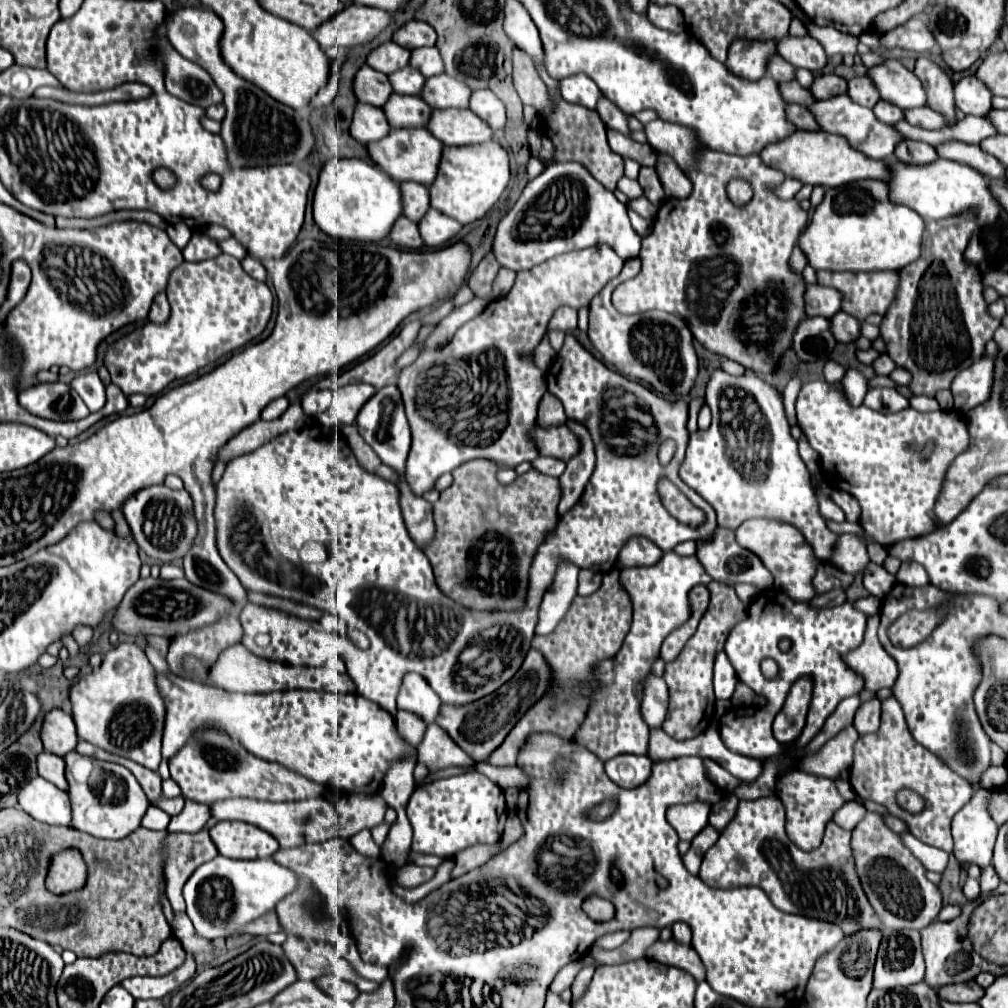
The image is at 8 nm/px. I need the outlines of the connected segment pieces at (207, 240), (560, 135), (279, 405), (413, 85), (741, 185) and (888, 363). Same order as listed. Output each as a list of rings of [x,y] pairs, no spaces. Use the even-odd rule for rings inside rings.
[[[194,233],[192,239],[188,241],[188,245],[182,249],[182,257],[184,261],[204,261],[204,259],[212,259],[218,257],[222,253],[220,245],[216,239],[204,235],[204,233]]]
[[[514,47],[512,51],[512,81],[514,81],[514,89],[520,95],[522,103],[538,111],[540,133],[546,135],[554,143],[554,157],[546,161],[546,165],[558,163],[558,161],[582,163],[596,181],[600,181],[606,189],[614,191],[618,179],[624,175],[624,159],[608,147],[606,125],[602,123],[598,111],[566,103],[564,99],[554,99],[548,87],[544,85],[544,81],[538,77],[532,59],[518,47]]]
[[[288,397],[274,399],[272,403],[268,403],[268,407],[264,407],[264,411],[262,411],[262,419],[264,419],[264,421],[274,421],[274,419],[278,419],[278,417],[288,409],[288,405],[290,405]]]
[[[414,67],[398,69],[398,71],[390,73],[388,79],[392,83],[392,89],[402,95],[420,95],[424,81],[426,81],[424,75],[420,75],[420,71],[416,71]]]
[[[732,181],[728,183],[728,195],[736,205],[744,205],[752,197],[752,189],[744,181]]]
[[[882,353],[882,355],[872,363],[872,367],[874,367],[874,371],[876,371],[878,375],[888,375],[896,365],[892,363],[892,359],[890,359],[886,353]]]

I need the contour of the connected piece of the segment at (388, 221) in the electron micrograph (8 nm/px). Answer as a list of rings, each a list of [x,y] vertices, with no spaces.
[[[332,157],[324,163],[314,191],[314,221],[336,239],[346,241],[382,241],[388,237],[392,223],[402,215],[400,189],[380,167],[362,159]]]

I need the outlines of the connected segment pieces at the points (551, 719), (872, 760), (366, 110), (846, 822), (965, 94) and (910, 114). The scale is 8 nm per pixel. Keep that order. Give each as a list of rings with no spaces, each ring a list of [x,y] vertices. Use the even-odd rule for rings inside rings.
[[[610,571],[604,575],[604,581],[600,589],[588,597],[576,597],[568,609],[568,613],[562,617],[562,621],[556,625],[556,629],[546,637],[534,637],[532,647],[544,653],[548,659],[556,683],[552,691],[540,699],[522,719],[516,723],[516,727],[508,733],[504,743],[488,757],[486,763],[498,765],[498,767],[512,767],[516,765],[516,755],[524,739],[534,731],[550,731],[564,739],[572,739],[576,729],[582,725],[584,715],[588,711],[588,695],[594,691],[594,683],[590,681],[590,671],[596,661],[614,657],[616,651],[622,647],[622,641],[628,633],[632,621],[632,605],[626,595],[626,591],[618,583],[618,571]]]
[[[896,697],[882,701],[880,729],[870,735],[860,735],[858,741],[854,743],[850,785],[862,801],[870,799],[874,803],[880,803],[888,809],[890,815],[902,819],[908,825],[908,831],[916,839],[920,839],[926,845],[938,845],[938,849],[948,851],[948,853],[952,851],[952,835],[950,835],[952,817],[974,795],[974,789],[966,779],[956,775],[936,755],[932,755],[926,747],[914,741]],[[904,787],[918,791],[926,799],[926,813],[920,813],[920,815],[902,813],[902,809],[896,805],[896,791]]]
[[[356,103],[354,107],[354,119],[350,125],[350,135],[360,141],[360,143],[370,143],[370,141],[378,141],[384,135],[388,135],[390,125],[384,117],[384,111],[380,107],[372,107],[372,105],[364,105],[364,103]]]
[[[848,801],[836,815],[834,815],[834,823],[838,825],[838,827],[844,827],[846,831],[852,831],[862,819],[864,819],[864,815],[866,815],[866,809],[864,809],[864,805],[860,803],[860,801]]]
[[[962,77],[954,83],[954,101],[966,115],[986,115],[992,109],[992,93],[974,77]]]
[[[916,107],[916,109],[908,109],[904,111],[904,121],[908,121],[914,127],[922,127],[922,129],[942,129],[946,127],[946,119],[932,111],[930,107]]]

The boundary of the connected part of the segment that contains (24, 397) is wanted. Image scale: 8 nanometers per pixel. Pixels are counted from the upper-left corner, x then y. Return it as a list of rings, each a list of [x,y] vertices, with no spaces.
[[[38,383],[22,389],[20,405],[32,415],[54,419],[54,421],[74,421],[84,419],[90,411],[80,399],[80,395],[66,383]]]

